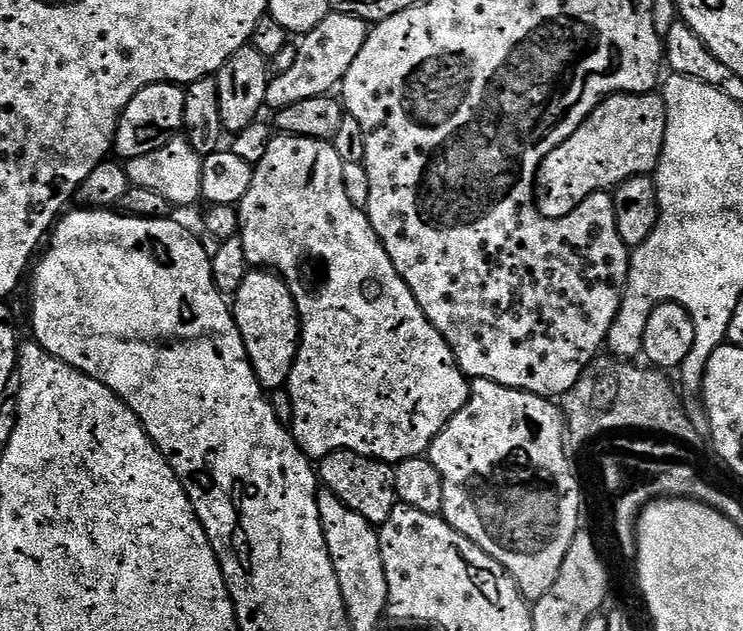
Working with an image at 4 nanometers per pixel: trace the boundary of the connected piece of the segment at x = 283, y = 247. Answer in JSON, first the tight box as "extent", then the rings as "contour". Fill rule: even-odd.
{"extent":[238,135,470,466],"contour":[[[273,135],[270,150],[266,150],[266,158],[258,162],[252,169],[252,185],[246,190],[246,198],[238,205],[240,214],[239,238],[242,250],[246,250],[249,265],[256,270],[271,270],[282,277],[296,303],[300,315],[300,349],[296,351],[296,361],[290,370],[286,389],[293,403],[293,420],[290,425],[296,445],[304,451],[304,455],[313,462],[319,462],[331,452],[357,452],[375,460],[384,460],[393,466],[401,464],[415,456],[423,456],[438,438],[440,431],[447,426],[450,418],[466,406],[470,391],[469,377],[458,366],[446,338],[426,318],[422,306],[414,298],[410,286],[394,270],[394,262],[390,262],[390,254],[382,246],[374,226],[370,222],[365,209],[354,206],[346,195],[346,186],[342,182],[344,169],[342,158],[338,158],[338,150],[327,140],[315,140],[305,136]]]}

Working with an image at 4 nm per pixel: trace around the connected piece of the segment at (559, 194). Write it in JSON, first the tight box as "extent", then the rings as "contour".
{"extent":[536,94,666,218],"contour":[[[617,94],[607,96],[604,101],[584,119],[582,126],[570,134],[566,142],[559,144],[540,164],[536,172],[536,209],[546,218],[568,216],[595,192],[608,192],[622,182],[635,176],[646,176],[655,173],[656,165],[664,149],[666,138],[666,106],[660,94]]]}

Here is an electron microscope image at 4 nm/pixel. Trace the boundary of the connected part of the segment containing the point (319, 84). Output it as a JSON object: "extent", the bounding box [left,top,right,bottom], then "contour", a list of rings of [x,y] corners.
{"extent":[265,11,369,110],"contour":[[[329,11],[328,16],[322,18],[318,26],[314,26],[314,30],[303,33],[301,40],[304,41],[299,41],[290,70],[269,79],[265,105],[275,110],[292,106],[294,102],[302,102],[305,98],[318,98],[335,93],[343,85],[346,70],[350,70],[362,46],[366,46],[369,31],[369,21],[345,12]]]}

